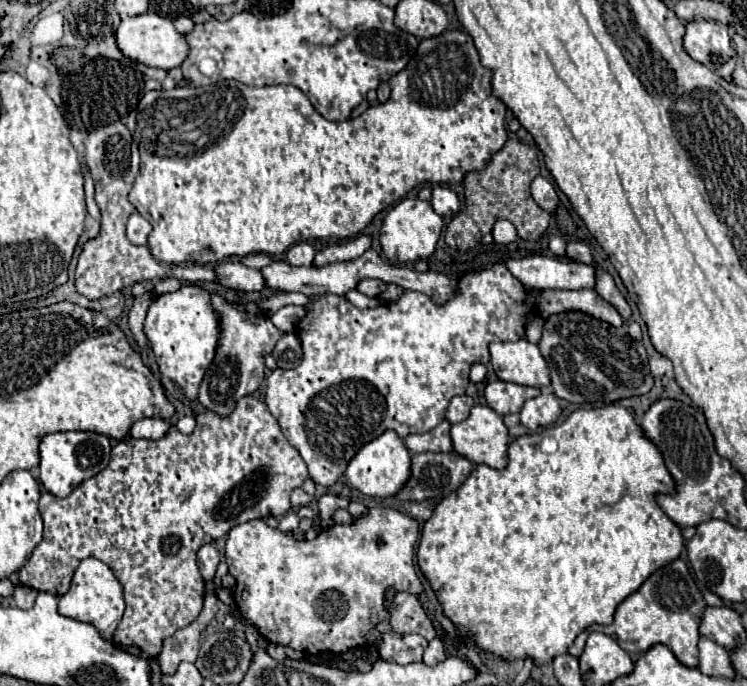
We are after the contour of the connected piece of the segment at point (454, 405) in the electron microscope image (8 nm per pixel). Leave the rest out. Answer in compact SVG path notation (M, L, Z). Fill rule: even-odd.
M468 395L454 397L454 399L450 401L448 409L446 409L446 419L448 419L450 423L460 423L462 419L468 417L472 405L474 405L474 401L472 401L472 397L468 397Z

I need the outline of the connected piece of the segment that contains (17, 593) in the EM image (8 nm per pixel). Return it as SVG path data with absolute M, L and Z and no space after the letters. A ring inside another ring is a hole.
M16 585L16 589L14 589L14 605L18 607L18 609L30 609L32 605L34 605L34 601L36 601L36 591L34 589L30 589L30 587L22 587L22 585Z

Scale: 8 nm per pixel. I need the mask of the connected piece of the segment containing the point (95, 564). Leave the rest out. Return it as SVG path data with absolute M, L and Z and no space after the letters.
M94 557L84 559L74 577L72 577L72 585L70 589L60 597L60 605L58 605L58 613L76 621L84 621L90 623L94 627L98 627L100 635L104 639L112 639L112 633L118 625L118 621L124 615L124 597L122 597L122 585L118 583L118 579L114 577L114 573L110 571L110 567Z

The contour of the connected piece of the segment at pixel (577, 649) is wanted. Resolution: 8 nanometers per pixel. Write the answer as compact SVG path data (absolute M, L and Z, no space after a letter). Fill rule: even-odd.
M676 559L674 563L652 573L636 593L626 597L618 605L612 625L608 625L608 627L602 627L596 623L590 625L574 639L568 653L578 657L584 649L588 635L598 631L598 633L610 635L628 653L646 653L650 647L662 643L676 655L676 659L682 665L696 667L698 665L698 619L702 617L704 607L706 607L706 603L686 567L686 563L682 559Z

